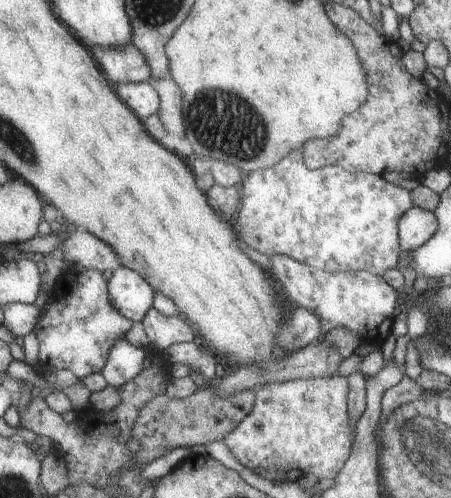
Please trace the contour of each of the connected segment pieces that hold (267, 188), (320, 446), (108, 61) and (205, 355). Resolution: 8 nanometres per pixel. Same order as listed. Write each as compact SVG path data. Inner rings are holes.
M291 150L279 164L259 172L243 174L245 180L239 184L241 208L233 228L249 248L271 256L287 256L299 264L307 264L319 272L371 272L383 276L387 270L395 270L399 264L399 226L397 220L413 208L411 194L407 188L387 182L383 176L347 172L339 166L327 166L309 170L303 160L303 150Z
M315 378L265 384L253 410L223 436L233 458L253 474L279 482L297 482L305 476L335 478L353 448L353 426L347 418L347 378Z
M135 44L121 46L121 48L97 46L97 48L91 48L91 52L113 86L125 84L125 82L139 84L139 82L149 82L153 78L153 68L147 56Z
M191 342L191 344L175 344L169 350L165 350L169 362L175 364L189 364L193 366L193 372L203 372L209 380L215 380L215 364L217 364L217 356L211 350L197 350L203 348L203 344L199 342Z

